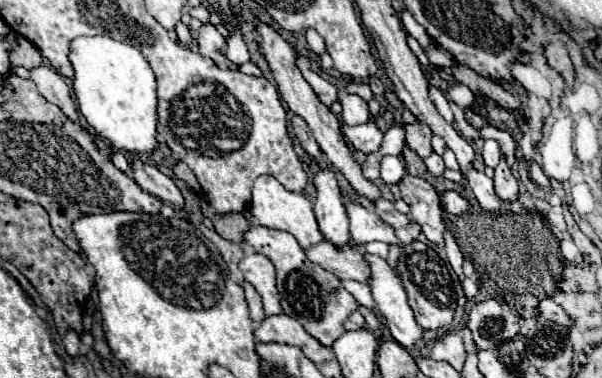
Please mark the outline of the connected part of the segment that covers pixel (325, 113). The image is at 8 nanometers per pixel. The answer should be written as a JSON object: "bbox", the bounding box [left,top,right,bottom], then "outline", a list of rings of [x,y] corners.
{"bbox":[256,24,380,204],"outline":[[[260,24],[256,30],[258,30],[258,34],[260,34],[260,42],[258,42],[258,44],[260,44],[260,52],[266,56],[268,64],[270,64],[270,68],[272,68],[272,74],[274,74],[274,78],[276,78],[278,92],[280,92],[282,100],[288,104],[288,108],[290,108],[294,114],[298,114],[300,118],[304,118],[304,122],[310,126],[314,138],[318,140],[322,152],[324,152],[324,154],[328,156],[328,160],[346,176],[346,180],[348,180],[350,186],[358,192],[358,196],[364,196],[366,200],[370,200],[372,204],[376,204],[376,202],[380,200],[380,190],[378,190],[378,186],[376,186],[374,182],[370,182],[368,178],[364,178],[360,162],[354,158],[354,154],[352,154],[350,148],[348,148],[348,142],[344,140],[344,136],[342,136],[342,132],[340,132],[340,120],[332,114],[332,110],[330,110],[326,104],[322,104],[322,102],[318,100],[318,96],[314,94],[314,90],[310,88],[310,84],[308,84],[308,82],[302,78],[302,74],[298,72],[298,68],[296,68],[296,64],[294,64],[294,50],[292,50],[292,46],[290,46],[272,26]]]}

